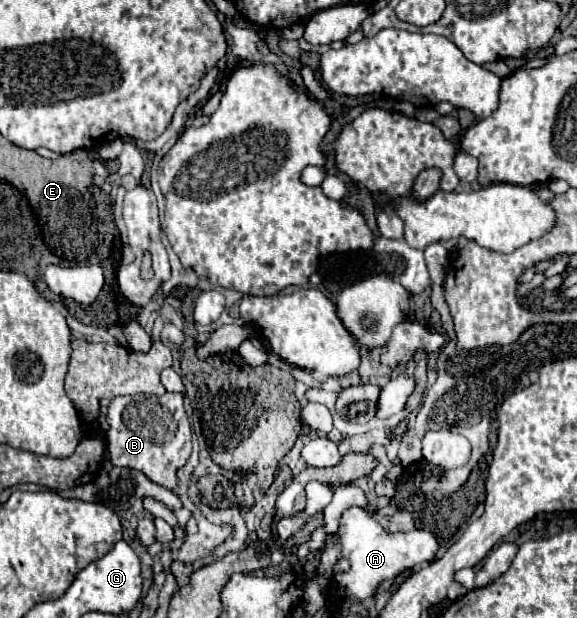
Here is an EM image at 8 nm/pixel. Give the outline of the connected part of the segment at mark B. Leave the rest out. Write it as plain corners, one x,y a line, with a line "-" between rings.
164,393
160,397
146,395
140,401
134,397
114,397
106,415
110,425
106,437
112,465
142,471
150,481
174,489
176,471
188,461
192,451
192,431
182,399
182,393

